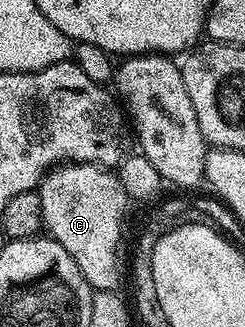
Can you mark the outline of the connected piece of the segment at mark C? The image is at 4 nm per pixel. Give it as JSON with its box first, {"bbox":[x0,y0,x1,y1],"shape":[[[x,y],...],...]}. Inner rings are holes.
{"bbox":[39,162,127,290],"shape":[[[71,162],[54,166],[39,187],[41,195],[41,220],[48,237],[55,239],[79,264],[79,272],[94,290],[117,290],[121,282],[121,270],[117,267],[117,249],[121,246],[121,221],[125,218],[127,195],[121,187],[120,177],[112,169],[92,166],[89,162]]]}

